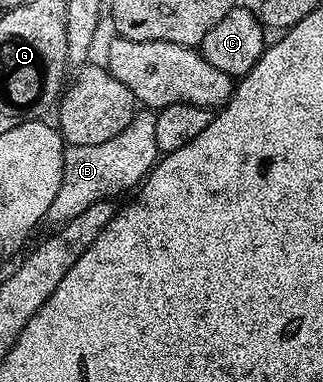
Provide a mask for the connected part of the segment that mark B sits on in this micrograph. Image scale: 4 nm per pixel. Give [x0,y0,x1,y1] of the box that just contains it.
[47,108,160,226]

